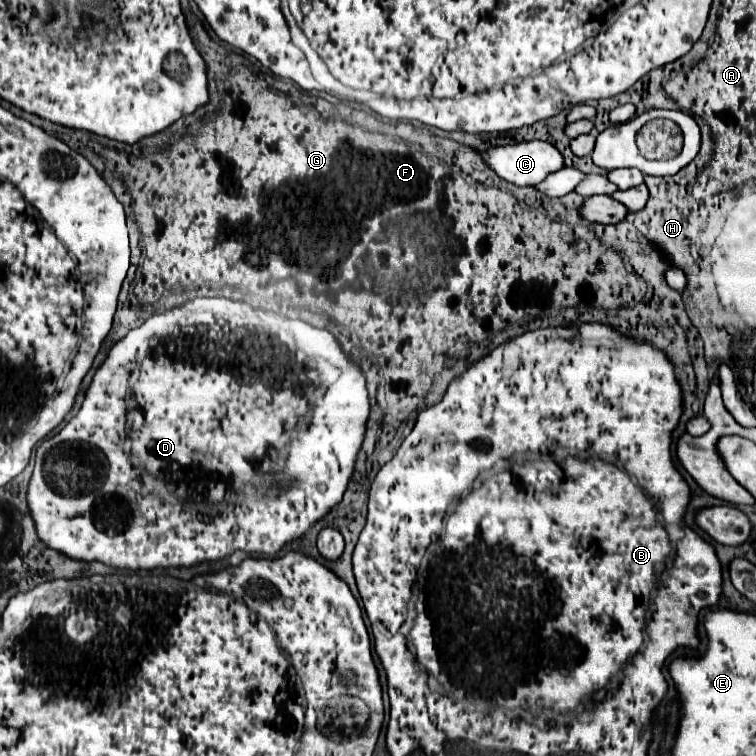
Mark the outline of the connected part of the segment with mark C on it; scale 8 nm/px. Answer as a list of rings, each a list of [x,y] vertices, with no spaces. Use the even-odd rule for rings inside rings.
[[[541,140],[489,148],[483,156],[503,180],[515,186],[537,186],[545,176],[565,166],[561,152]]]

